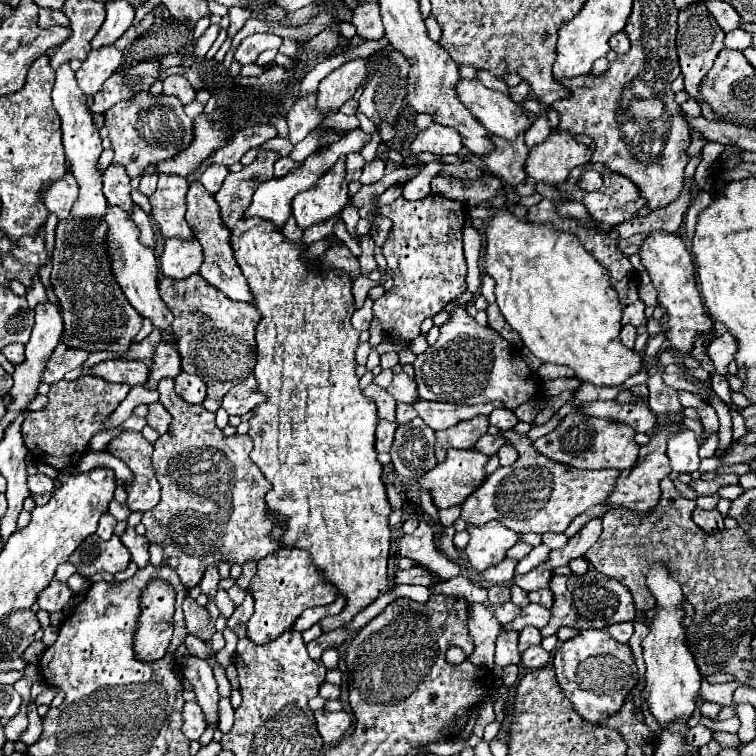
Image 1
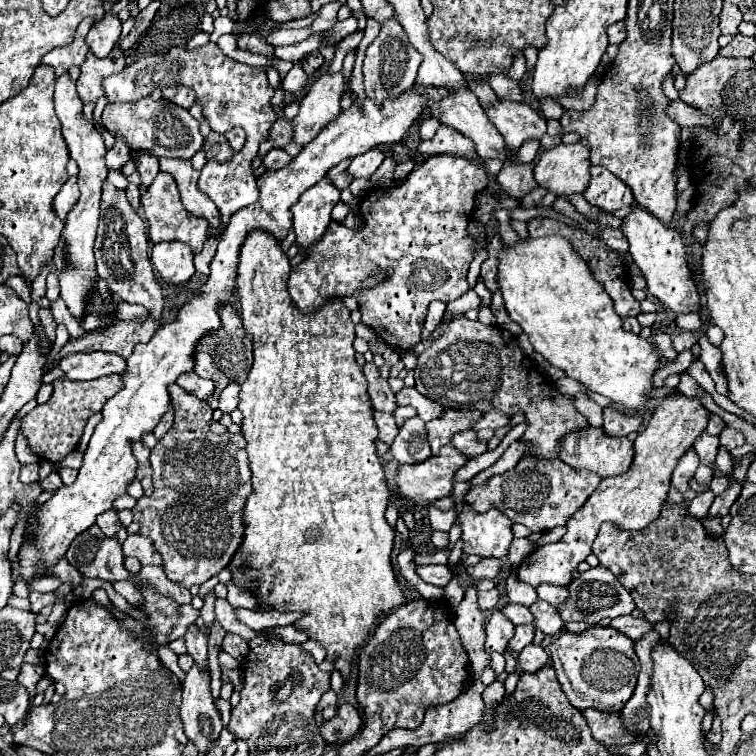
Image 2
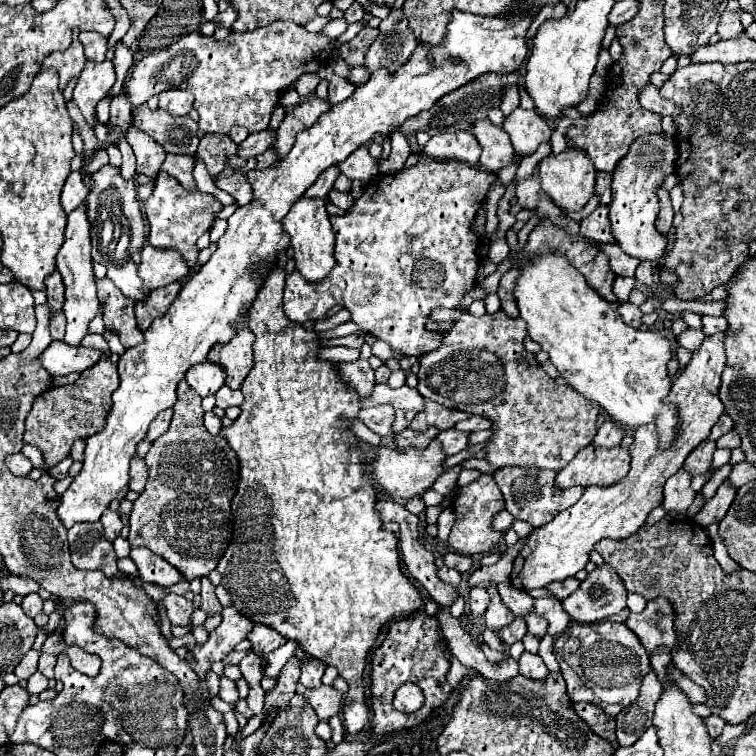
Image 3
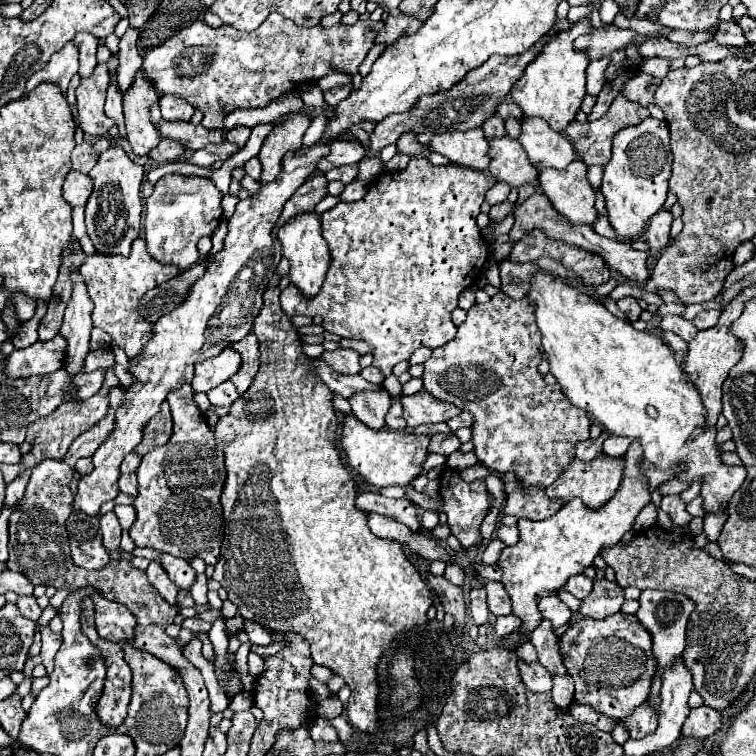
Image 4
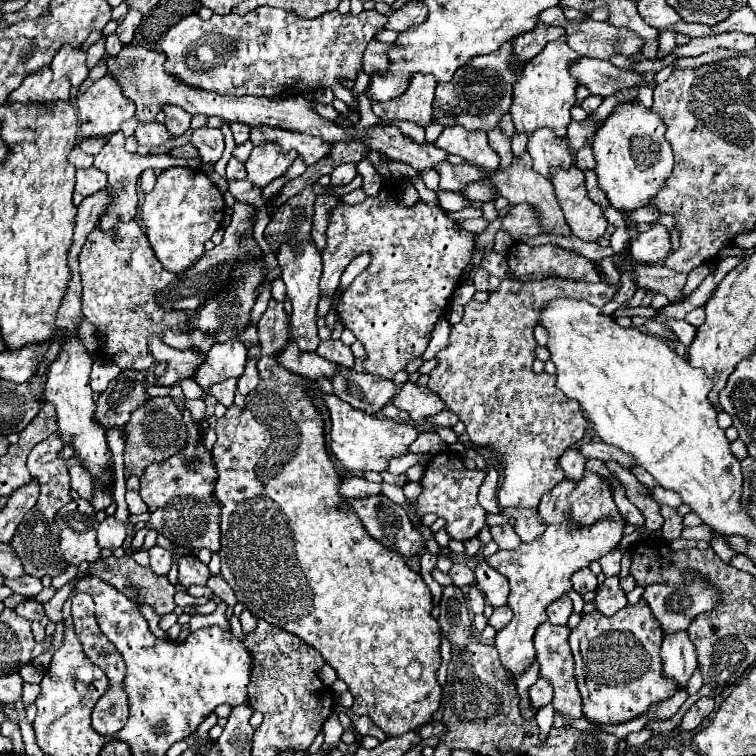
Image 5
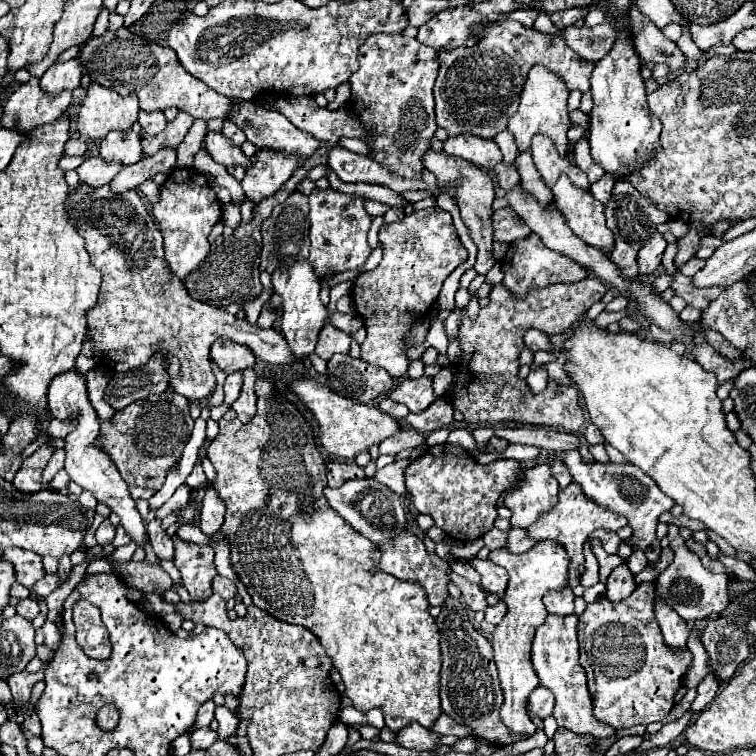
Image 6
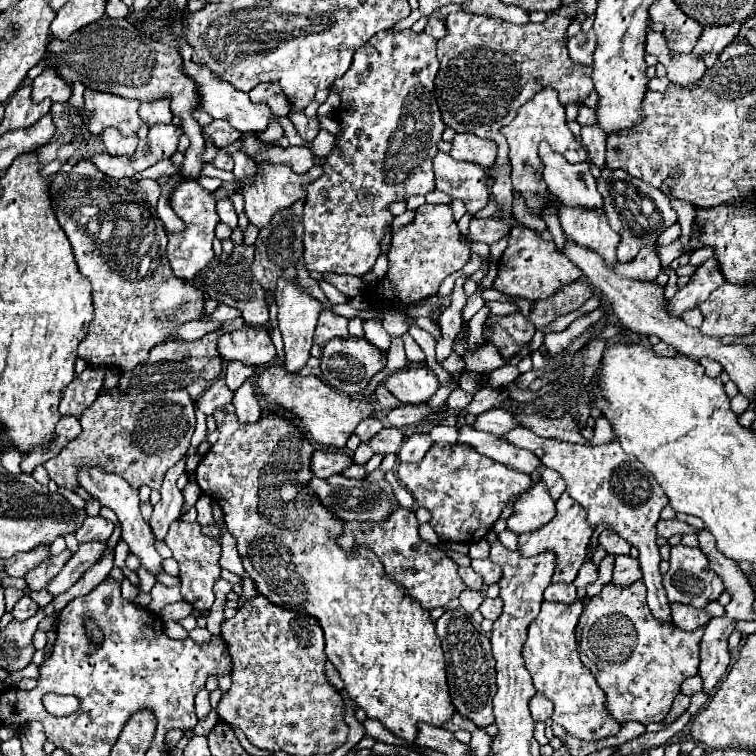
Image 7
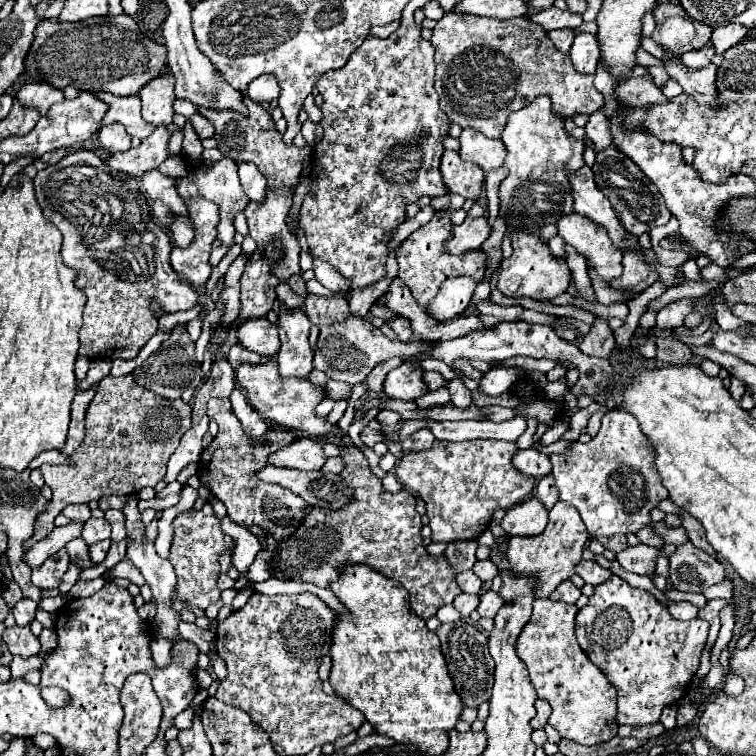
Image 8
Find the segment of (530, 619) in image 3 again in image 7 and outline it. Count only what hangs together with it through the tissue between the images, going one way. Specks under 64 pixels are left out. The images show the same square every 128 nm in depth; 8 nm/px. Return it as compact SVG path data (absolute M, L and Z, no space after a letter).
M544 602L540 614L528 628L528 640L524 644L526 668L534 678L534 686L546 698L554 702L552 720L560 724L568 734L580 740L602 740L618 734L620 724L604 708L604 692L594 682L592 672L582 664L576 646L576 624L584 606Z

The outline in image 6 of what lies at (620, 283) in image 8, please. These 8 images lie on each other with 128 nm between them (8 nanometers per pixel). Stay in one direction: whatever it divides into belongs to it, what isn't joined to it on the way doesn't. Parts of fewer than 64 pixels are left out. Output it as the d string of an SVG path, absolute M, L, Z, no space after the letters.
M656 232L656 234L652 234L650 240L638 250L636 262L638 262L638 270L640 270L642 276L656 272L656 268L658 268L660 262L662 262L662 254L664 254L666 244L668 244L668 242L662 238L662 234Z

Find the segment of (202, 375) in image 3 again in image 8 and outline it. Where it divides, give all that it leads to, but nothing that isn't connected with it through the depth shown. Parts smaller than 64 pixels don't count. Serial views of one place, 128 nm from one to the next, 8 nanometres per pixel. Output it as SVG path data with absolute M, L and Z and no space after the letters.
M266 318L244 320L238 326L236 340L246 350L256 352L260 356L274 356L278 352L278 346L280 346L278 326L272 324L272 322L268 322Z

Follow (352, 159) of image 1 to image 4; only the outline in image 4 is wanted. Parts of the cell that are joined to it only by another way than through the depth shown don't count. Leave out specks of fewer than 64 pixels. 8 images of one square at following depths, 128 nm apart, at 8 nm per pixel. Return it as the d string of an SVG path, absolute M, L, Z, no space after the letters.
M318 172L314 178L310 178L308 182L302 184L302 188L298 188L292 198L286 202L278 222L276 222L276 230L286 224L286 220L304 214L304 212L312 212L314 206L328 194L328 180L324 176L324 172Z

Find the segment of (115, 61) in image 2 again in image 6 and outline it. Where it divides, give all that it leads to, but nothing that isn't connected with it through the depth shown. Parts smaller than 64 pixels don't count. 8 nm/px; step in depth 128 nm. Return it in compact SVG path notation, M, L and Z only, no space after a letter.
M92 82L80 104L76 128L90 140L106 138L112 130L128 130L138 120L138 96L120 96L112 88Z

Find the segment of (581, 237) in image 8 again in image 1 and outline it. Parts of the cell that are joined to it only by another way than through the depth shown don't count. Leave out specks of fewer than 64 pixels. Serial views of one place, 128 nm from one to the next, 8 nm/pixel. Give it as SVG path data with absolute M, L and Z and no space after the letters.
M552 130L544 142L530 148L526 158L526 174L534 180L556 186L568 178L574 166L590 162L590 156L592 150L576 142L570 132Z

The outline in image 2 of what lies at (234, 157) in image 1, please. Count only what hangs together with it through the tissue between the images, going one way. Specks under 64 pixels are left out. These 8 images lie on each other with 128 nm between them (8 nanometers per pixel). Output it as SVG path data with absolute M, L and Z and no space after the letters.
M242 128L228 130L224 136L226 136L226 140L228 140L228 144L230 144L230 148L232 148L234 152L240 152L240 150L242 150L242 146L244 146L244 142L246 142L246 132L244 132Z

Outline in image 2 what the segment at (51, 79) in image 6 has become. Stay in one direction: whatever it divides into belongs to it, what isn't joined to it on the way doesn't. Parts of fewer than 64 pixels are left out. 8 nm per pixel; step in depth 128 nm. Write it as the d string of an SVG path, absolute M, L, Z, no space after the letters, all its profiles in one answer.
M108 8L102 16L102 22L96 22L88 32L86 44L90 46L92 54L96 54L98 58L106 58L114 48L116 40L120 38L120 32L122 32L122 20Z

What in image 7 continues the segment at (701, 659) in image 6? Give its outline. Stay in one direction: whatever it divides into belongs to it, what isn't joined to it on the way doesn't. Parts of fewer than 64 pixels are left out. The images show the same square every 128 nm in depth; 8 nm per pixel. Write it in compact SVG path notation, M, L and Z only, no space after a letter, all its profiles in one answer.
M672 606L672 620L678 628L690 632L690 630L698 630L702 626L706 626L706 622L712 616L704 610L692 608L692 606Z

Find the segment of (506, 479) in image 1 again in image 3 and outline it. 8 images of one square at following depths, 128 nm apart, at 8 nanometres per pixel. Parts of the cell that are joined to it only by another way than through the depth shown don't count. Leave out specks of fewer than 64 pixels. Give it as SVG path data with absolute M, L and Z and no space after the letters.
M500 468L494 474L494 480L504 496L505 508L518 520L526 520L530 526L544 526L546 522L552 522L554 514L570 508L578 502L584 486L572 486L572 488L558 488L554 486L554 478L558 472L552 470L530 470L530 468Z

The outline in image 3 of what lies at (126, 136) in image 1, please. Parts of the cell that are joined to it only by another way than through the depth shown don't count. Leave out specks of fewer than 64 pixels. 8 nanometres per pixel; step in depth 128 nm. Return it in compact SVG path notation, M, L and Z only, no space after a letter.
M142 104L132 108L132 126L150 134L168 154L196 154L198 124L188 116L172 116L166 110L150 110Z

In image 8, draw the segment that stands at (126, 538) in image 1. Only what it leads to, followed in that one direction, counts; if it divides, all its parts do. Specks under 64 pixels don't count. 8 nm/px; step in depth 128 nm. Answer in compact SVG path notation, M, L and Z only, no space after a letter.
M208 502L204 504L200 512L190 510L186 514L180 514L172 522L172 528L174 528L174 536L172 536L172 546L170 546L170 562L178 578L178 598L198 608L206 608L218 602L220 600L220 590L216 586L218 576L220 576L218 556L224 550L234 548L234 540L220 530L220 522L214 516L212 506Z

